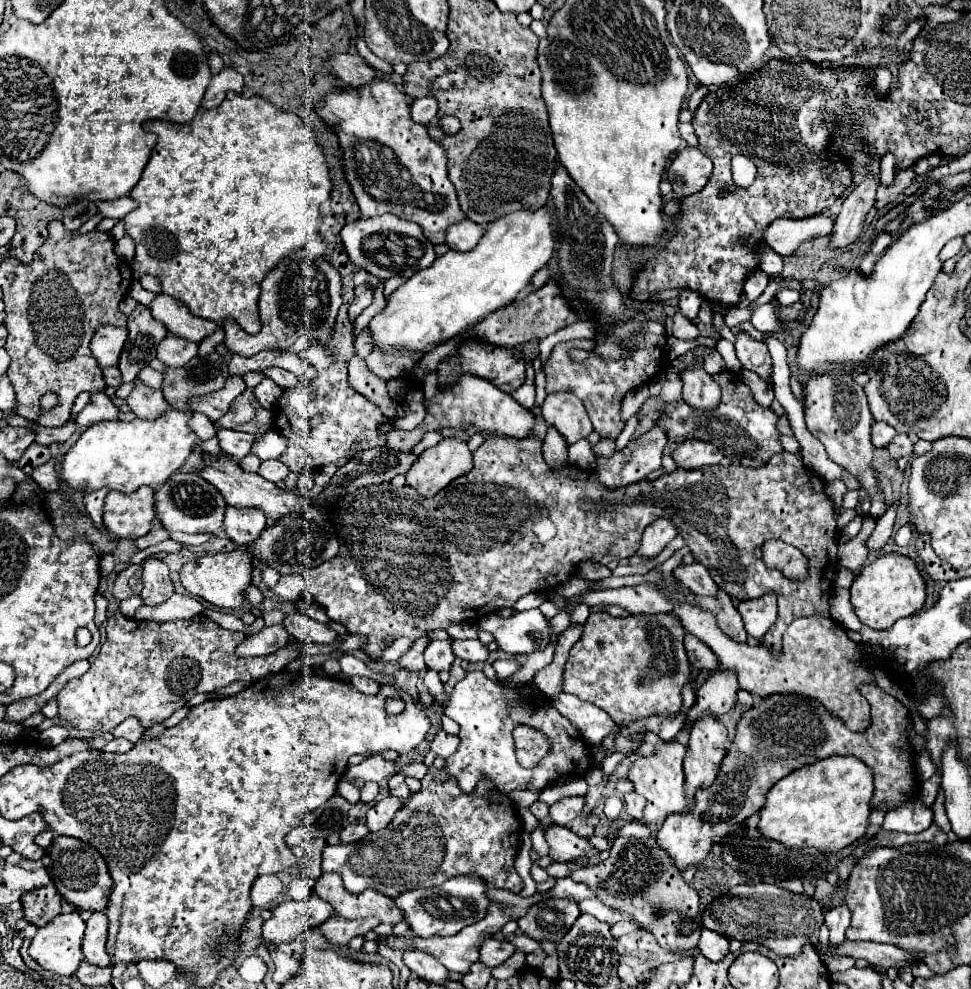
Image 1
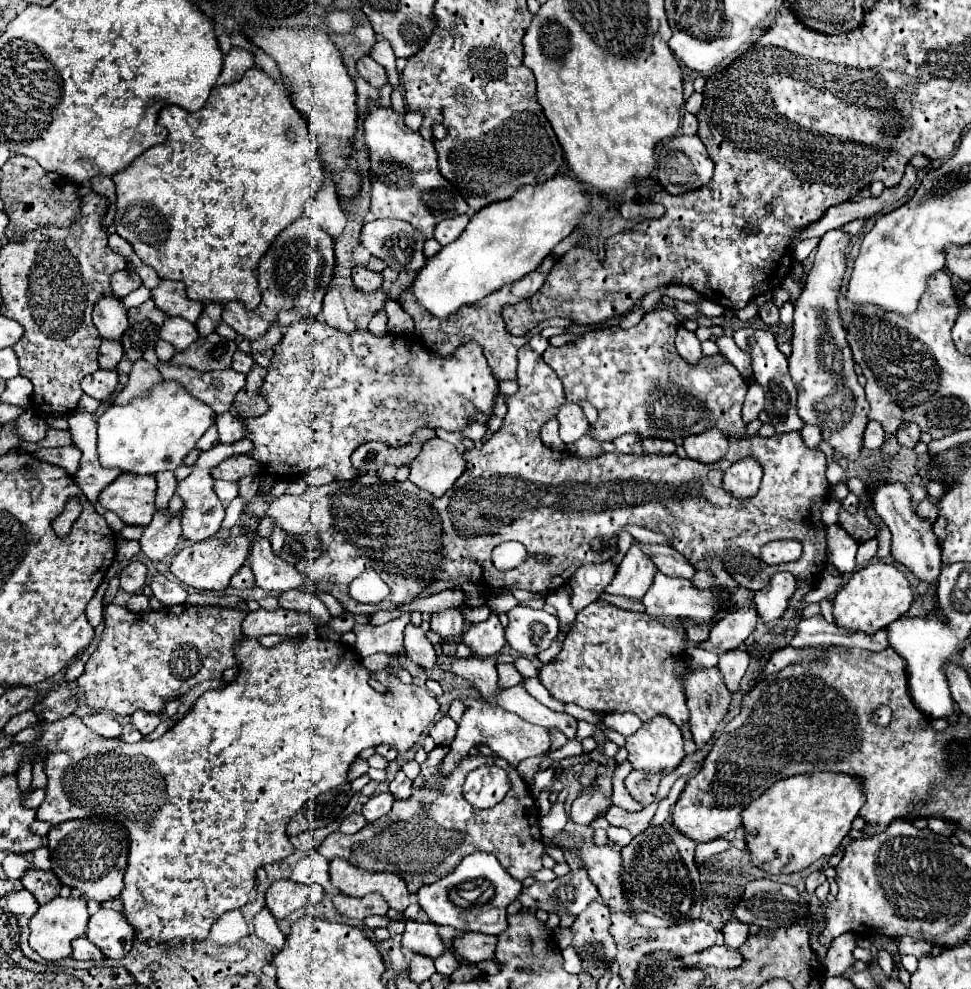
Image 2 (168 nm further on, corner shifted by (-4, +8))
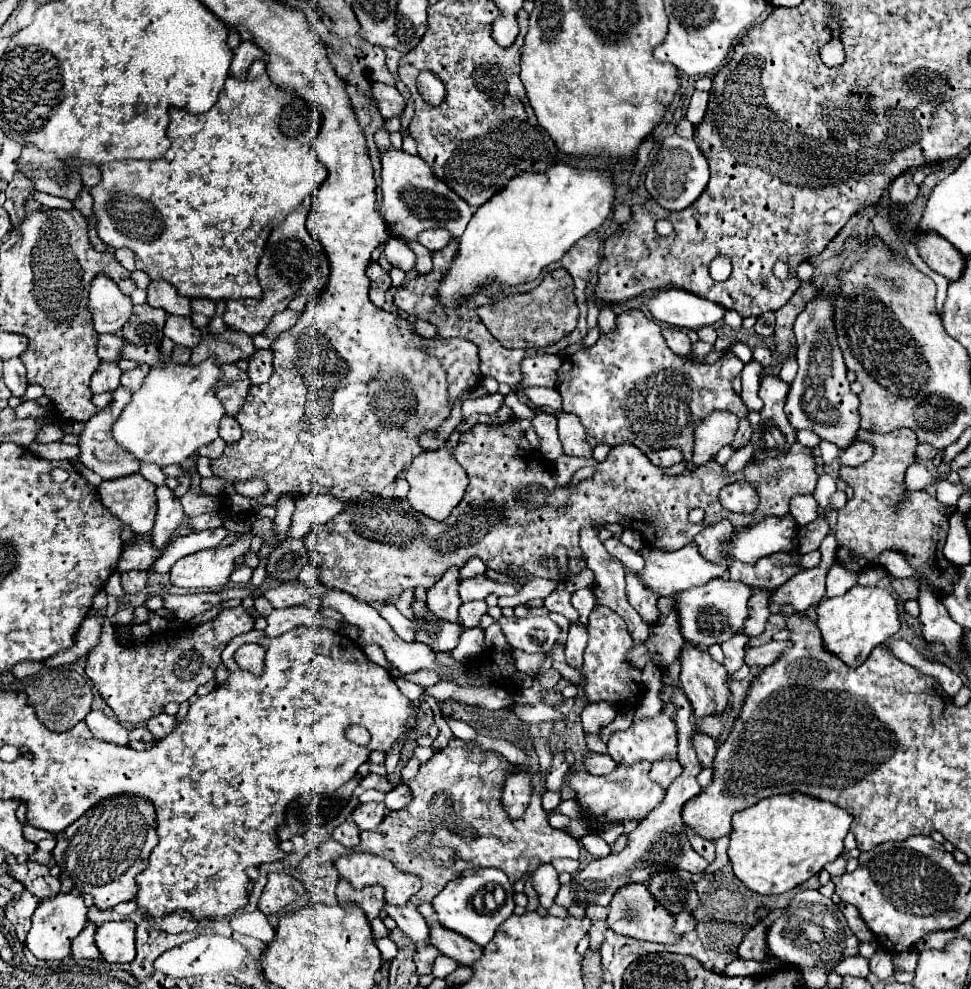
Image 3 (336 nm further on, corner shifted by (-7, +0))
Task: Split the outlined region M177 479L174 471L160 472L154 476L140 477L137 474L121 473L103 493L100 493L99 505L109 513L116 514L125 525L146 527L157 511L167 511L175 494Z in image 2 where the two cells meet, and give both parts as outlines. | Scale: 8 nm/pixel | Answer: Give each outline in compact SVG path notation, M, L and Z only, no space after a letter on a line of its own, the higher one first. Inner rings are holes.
M174 471L160 472L154 475L157 481L155 508L157 511L167 511L172 496L175 494L177 479Z
M121 473L103 493L99 505L109 513L116 514L125 525L146 527L157 512L155 476L140 477L137 474Z

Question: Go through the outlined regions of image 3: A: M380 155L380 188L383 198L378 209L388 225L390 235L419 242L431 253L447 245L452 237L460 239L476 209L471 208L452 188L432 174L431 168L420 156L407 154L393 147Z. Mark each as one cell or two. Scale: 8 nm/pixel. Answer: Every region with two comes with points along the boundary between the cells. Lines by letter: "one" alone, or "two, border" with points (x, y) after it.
A: two, border (452, 236), (443, 228), (428, 227), (422, 229), (415, 236), (416, 240)

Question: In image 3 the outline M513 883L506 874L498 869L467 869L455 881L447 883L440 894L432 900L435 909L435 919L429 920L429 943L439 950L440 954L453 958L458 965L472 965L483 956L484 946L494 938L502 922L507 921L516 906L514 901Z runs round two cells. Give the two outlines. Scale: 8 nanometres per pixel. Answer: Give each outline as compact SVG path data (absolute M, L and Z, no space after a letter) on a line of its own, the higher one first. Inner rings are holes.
M467 869L455 881L447 883L442 892L432 900L435 920L484 948L494 938L502 922L514 913L516 902L513 888L513 883L501 870Z
M429 920L429 943L440 954L453 958L458 965L472 965L483 956L483 949L469 938L443 927L438 920Z

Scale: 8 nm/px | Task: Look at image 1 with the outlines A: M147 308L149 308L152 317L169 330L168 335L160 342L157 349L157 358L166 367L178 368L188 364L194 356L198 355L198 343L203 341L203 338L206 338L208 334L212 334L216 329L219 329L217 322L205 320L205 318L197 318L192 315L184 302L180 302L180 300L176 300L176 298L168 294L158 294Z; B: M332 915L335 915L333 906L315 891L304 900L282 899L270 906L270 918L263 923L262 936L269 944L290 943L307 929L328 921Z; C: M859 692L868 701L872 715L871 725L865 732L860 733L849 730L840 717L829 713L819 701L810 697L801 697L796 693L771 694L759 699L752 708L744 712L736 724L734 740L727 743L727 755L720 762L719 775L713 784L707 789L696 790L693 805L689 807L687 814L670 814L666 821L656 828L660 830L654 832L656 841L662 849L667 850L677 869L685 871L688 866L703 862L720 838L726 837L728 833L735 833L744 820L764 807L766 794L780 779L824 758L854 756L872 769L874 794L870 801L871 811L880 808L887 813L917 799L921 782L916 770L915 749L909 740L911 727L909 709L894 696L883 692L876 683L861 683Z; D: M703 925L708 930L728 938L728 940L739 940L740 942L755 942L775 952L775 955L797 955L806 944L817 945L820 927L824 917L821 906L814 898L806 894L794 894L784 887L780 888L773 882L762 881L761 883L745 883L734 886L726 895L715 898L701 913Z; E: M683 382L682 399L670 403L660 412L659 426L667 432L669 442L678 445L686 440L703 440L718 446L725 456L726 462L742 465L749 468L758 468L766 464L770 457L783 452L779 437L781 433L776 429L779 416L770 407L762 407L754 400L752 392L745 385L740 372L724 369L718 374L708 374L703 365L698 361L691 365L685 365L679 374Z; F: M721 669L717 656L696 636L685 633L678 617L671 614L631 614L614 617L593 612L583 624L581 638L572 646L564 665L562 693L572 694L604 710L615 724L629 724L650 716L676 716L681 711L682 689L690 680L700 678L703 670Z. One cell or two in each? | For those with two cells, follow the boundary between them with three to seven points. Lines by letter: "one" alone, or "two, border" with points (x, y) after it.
A: two, border (169, 333), (174, 333), (197, 343)
B: one
C: one
D: one
E: two, border (711, 374), (711, 377), (720, 388), (719, 401), (712, 409), (696, 409), (682, 399)
F: two, border (685, 633), (683, 645), (686, 657), (689, 663), (699, 672)

